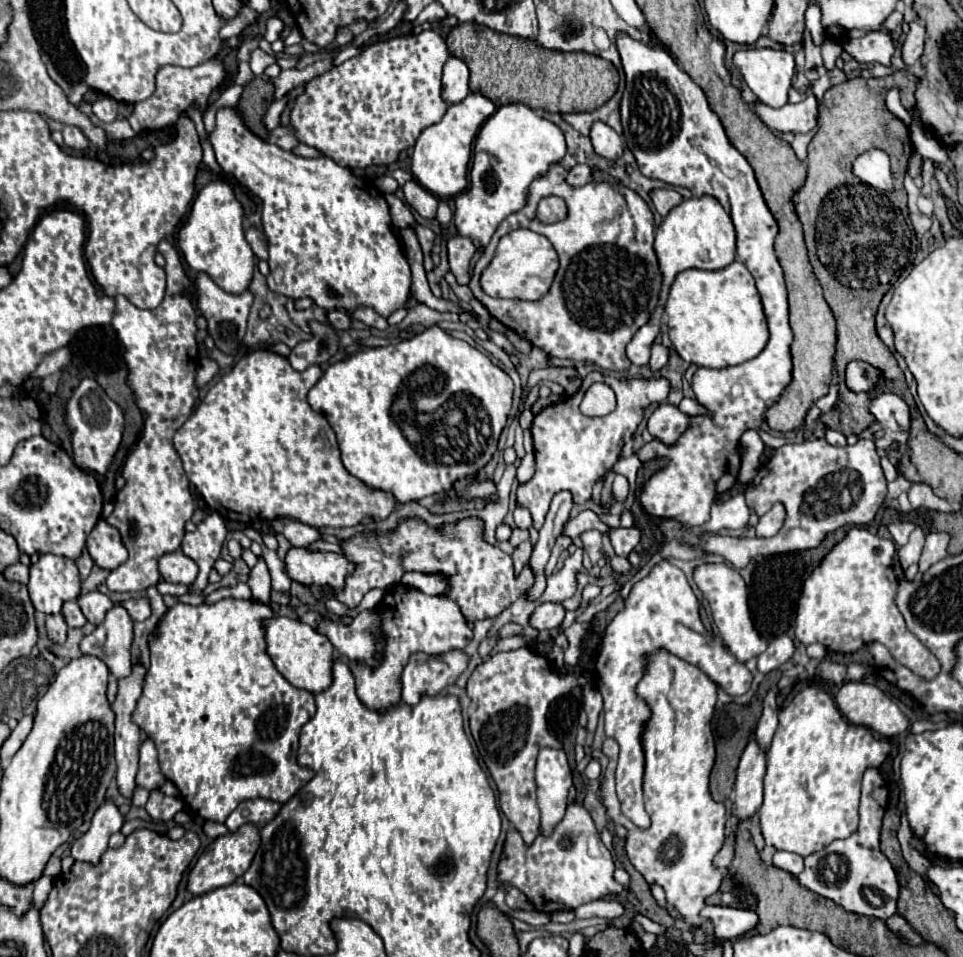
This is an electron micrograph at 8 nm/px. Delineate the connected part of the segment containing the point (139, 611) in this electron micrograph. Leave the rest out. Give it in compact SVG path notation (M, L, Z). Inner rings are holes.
M141 597L141 599L127 599L121 605L127 609L131 621L143 621L143 619L147 619L151 615L151 607L149 607L149 601L145 597Z

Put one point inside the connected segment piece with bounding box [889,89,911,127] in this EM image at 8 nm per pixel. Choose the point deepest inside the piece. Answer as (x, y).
(895, 107)

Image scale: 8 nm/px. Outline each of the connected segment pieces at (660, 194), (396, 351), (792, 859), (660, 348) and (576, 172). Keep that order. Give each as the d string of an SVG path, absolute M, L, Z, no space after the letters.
M653 189L649 195L653 199L653 205L661 213L661 217L665 217L675 205L679 205L683 201L683 197L673 189Z
M438 325L428 328L421 335L415 335L407 341L401 341L399 345L367 349L367 351L355 353L347 361L339 361L335 365L331 365L323 373L319 383L309 391L309 405L329 419L329 423L331 423L335 435L337 435L337 443L339 443L339 449L341 449L341 459L343 459L345 469L353 477L361 479L367 487L387 491L401 503L449 491L457 479L477 475L491 461L493 453L497 451L497 441L499 441L499 435L501 435L501 431L507 423L507 415L511 411L511 401L513 401L513 381L511 381L511 377L505 371L501 371L497 365L493 365L487 355L483 355L481 351L471 347L469 343L455 339L449 333L441 331Z
M777 851L773 857L773 865L783 871L789 871L791 875L799 875L803 871L803 859L799 855L787 853L787 851Z
M653 345L651 353L651 371L659 371L661 367L667 365L667 347L665 345Z
M577 165L569 171L569 177L567 177L569 185L573 187L579 187L579 185L585 185L589 181L593 181L593 169L589 165Z

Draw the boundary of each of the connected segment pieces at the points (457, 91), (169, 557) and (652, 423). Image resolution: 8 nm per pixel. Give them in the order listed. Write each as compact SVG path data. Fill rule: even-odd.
M449 57L449 61L443 67L443 93L441 97L445 99L447 105L459 103L469 95L469 69L467 65L457 59Z
M177 549L173 553L165 553L159 559L159 571L167 583L191 585L199 573L199 567L191 557L187 557L181 549Z
M661 403L649 417L647 429L655 439L661 439L663 443L673 445L677 441L677 437L685 431L687 425L689 425L689 417L685 413L681 413L679 407Z

